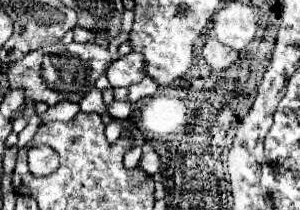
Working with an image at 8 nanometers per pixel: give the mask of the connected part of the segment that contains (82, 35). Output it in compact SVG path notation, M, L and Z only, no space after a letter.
M75 27L73 33L75 33L75 41L79 41L79 43L83 43L83 41L103 43L103 41L105 41L105 35L103 35L103 33L93 33L93 31L85 29L85 27Z

